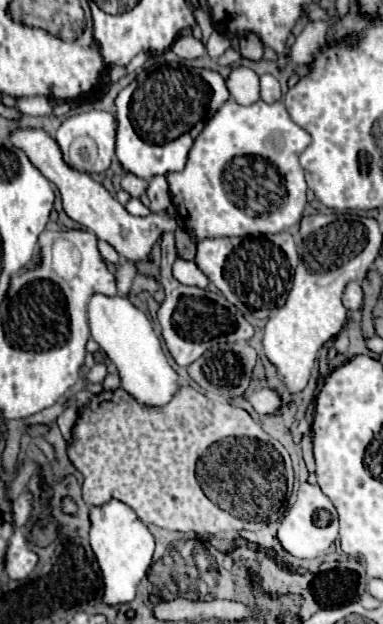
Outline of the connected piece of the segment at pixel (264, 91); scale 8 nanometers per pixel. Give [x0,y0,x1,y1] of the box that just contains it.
[261,74,281,102]

